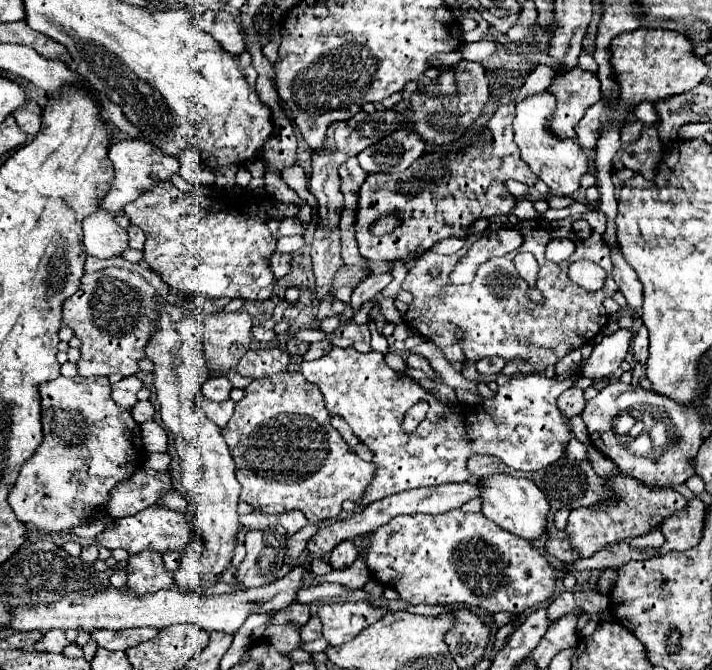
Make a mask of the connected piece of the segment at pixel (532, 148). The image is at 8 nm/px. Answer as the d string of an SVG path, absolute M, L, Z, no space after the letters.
M541 91L517 101L515 103L517 115L513 121L515 143L521 149L523 161L527 161L529 167L539 175L539 179L547 183L553 195L571 195L573 191L579 189L581 175L587 173L589 161L573 139L561 139L549 131L547 123L555 115L555 105L557 105L557 99L549 91Z

